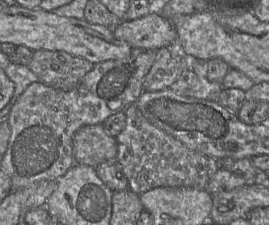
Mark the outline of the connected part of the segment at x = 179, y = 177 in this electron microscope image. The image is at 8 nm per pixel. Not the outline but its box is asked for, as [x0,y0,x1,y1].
[115,104,209,195]

